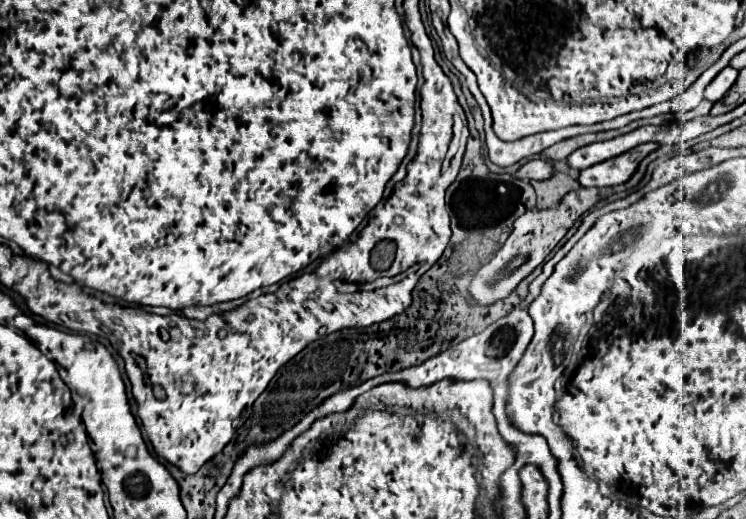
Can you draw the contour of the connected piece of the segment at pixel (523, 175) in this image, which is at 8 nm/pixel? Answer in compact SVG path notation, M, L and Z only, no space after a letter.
M534 159L534 161L528 161L526 165L520 167L520 171L516 173L516 177L520 179L536 179L536 181L546 181L554 175L554 167L544 161L544 159Z

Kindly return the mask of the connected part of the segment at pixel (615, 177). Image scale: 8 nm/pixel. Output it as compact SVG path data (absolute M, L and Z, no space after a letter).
M644 143L640 147L634 147L632 151L616 157L616 159L608 159L600 165L592 165L584 171L580 171L580 177L578 177L578 183L582 187L614 187L614 185L622 185L626 183L638 163L652 151L658 149L658 143Z

